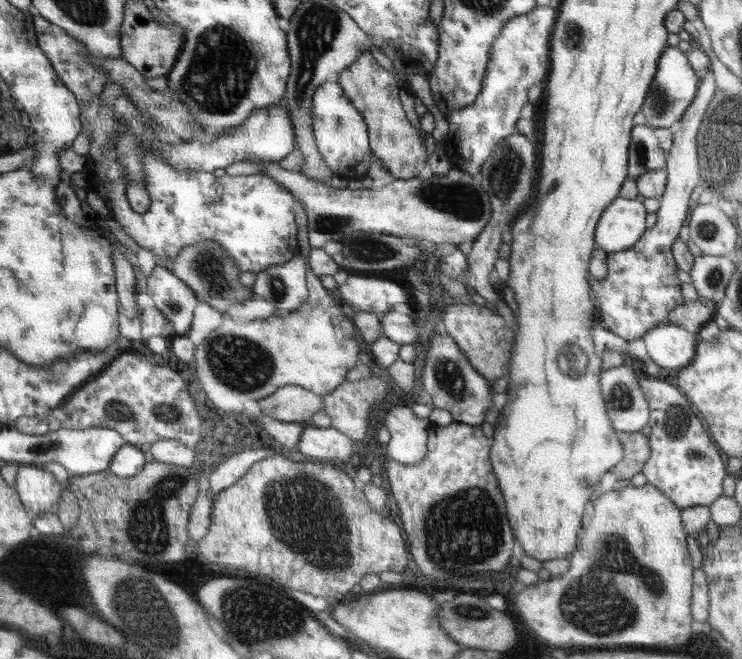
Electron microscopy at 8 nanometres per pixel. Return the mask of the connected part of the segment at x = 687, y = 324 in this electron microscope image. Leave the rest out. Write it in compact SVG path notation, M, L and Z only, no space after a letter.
M698 298L697 301L690 301L683 305L674 307L668 323L689 329L690 332L697 332L716 314L716 306L713 301L704 301Z

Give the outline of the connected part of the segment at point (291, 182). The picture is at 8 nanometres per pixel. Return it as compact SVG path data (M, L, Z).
M258 161L261 173L273 177L303 204L312 247L324 248L328 242L340 242L353 232L393 234L394 236L431 240L438 247L474 242L492 218L488 190L479 179L454 167L442 176L427 173L412 178L399 178L385 185L361 189L352 184L343 189L307 177L300 171L286 170L279 163Z

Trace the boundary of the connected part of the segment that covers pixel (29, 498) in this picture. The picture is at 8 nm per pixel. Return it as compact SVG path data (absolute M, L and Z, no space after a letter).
M19 465L15 491L24 508L31 514L55 513L63 490L54 475L45 468Z

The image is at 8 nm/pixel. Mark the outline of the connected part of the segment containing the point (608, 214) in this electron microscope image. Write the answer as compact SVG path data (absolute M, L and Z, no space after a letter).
M619 197L606 207L597 224L598 248L607 253L628 250L646 232L645 204Z

